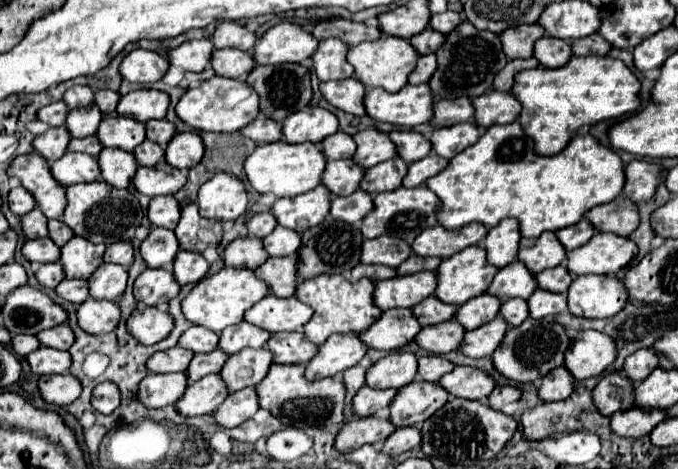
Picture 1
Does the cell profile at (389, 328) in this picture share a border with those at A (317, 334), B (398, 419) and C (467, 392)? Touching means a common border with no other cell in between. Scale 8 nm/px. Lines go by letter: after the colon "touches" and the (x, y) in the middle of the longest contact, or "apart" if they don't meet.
A: touches (371, 324)
B: apart
C: apart

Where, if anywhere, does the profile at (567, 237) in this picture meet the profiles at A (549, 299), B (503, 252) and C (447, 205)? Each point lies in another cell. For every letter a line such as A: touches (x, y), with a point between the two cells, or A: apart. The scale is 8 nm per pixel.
A: apart
B: apart
C: touches (569, 226)

